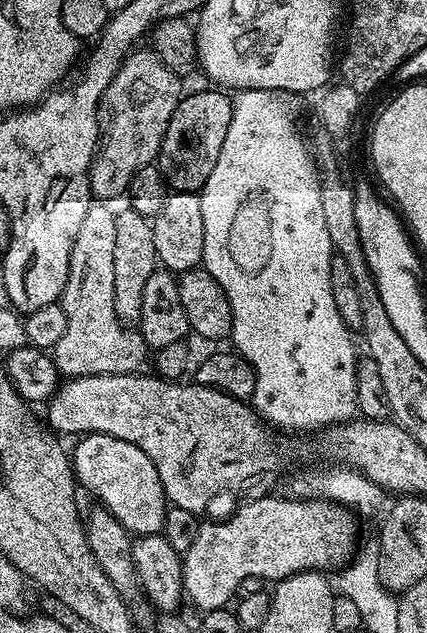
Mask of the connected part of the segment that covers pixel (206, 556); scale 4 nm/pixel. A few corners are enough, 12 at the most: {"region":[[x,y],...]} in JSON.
{"region":[[252,497],[204,521],[183,593],[224,609],[249,576],[351,561],[357,518],[322,498]]}

